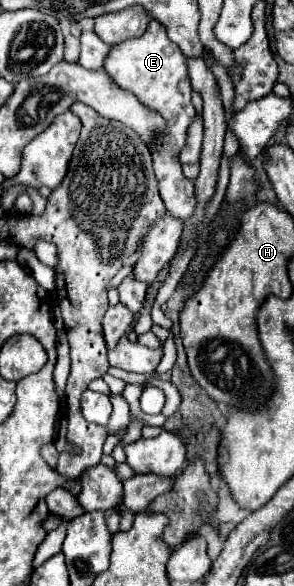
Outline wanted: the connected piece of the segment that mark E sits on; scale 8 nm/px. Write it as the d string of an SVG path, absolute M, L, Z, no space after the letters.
M149 22L147 32L137 40L125 40L111 48L103 64L105 72L123 88L133 92L145 106L157 110L165 120L167 128L163 136L153 146L153 168L159 180L159 192L167 206L167 212L185 222L195 214L197 198L195 198L195 182L185 178L181 172L179 152L187 138L187 128L195 116L195 108L191 102L191 78L187 70L187 58L183 56L181 48L173 44L165 36L165 26L159 22Z

